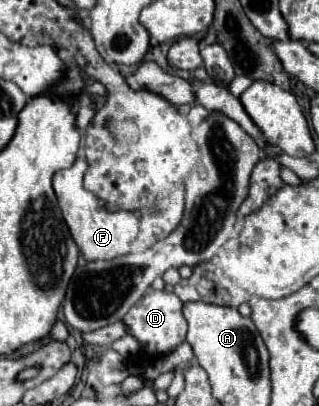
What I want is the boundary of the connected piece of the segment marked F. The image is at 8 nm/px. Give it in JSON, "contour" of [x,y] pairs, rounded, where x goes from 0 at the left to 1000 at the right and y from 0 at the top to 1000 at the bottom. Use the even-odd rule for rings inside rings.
{"contour":[[[241,387],[223,411],[191,416],[166,431],[166,466],[179,475],[197,539],[216,554],[223,584],[273,643],[379,633],[404,618],[417,589],[436,574],[436,539],[411,520],[329,520],[329,495],[317,495],[298,475],[260,461],[266,421],[273,421],[273,392]]]}

